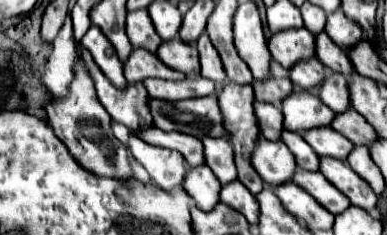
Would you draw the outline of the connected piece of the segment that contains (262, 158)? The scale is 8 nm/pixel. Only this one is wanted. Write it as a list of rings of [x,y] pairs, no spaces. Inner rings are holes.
[[[259,137],[251,153],[251,165],[267,185],[289,181],[295,173],[295,157],[281,141]]]

